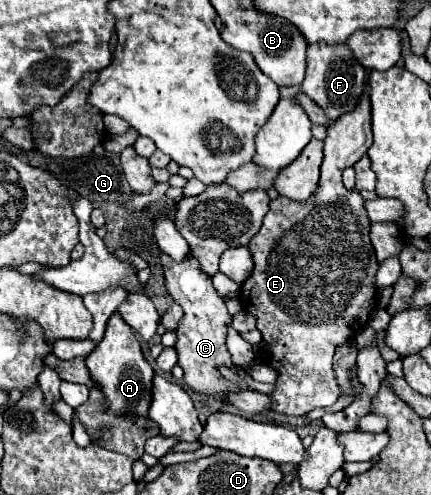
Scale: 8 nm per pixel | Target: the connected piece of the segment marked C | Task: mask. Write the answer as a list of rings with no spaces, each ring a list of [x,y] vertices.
[[[160,254],[160,260],[162,260],[162,266],[164,266],[166,290],[184,308],[184,318],[180,320],[180,324],[176,328],[178,340],[176,340],[176,346],[174,346],[176,352],[178,352],[178,366],[184,370],[184,382],[198,394],[210,394],[216,400],[220,400],[222,404],[230,404],[230,402],[226,402],[228,394],[240,392],[240,390],[252,390],[246,384],[234,384],[234,382],[226,380],[218,370],[220,366],[240,370],[232,362],[232,356],[226,348],[226,336],[228,336],[232,316],[226,310],[224,300],[216,294],[208,274],[204,274],[200,270],[200,266],[194,258],[184,260],[184,264],[176,264],[174,260],[168,260],[168,256]]]

